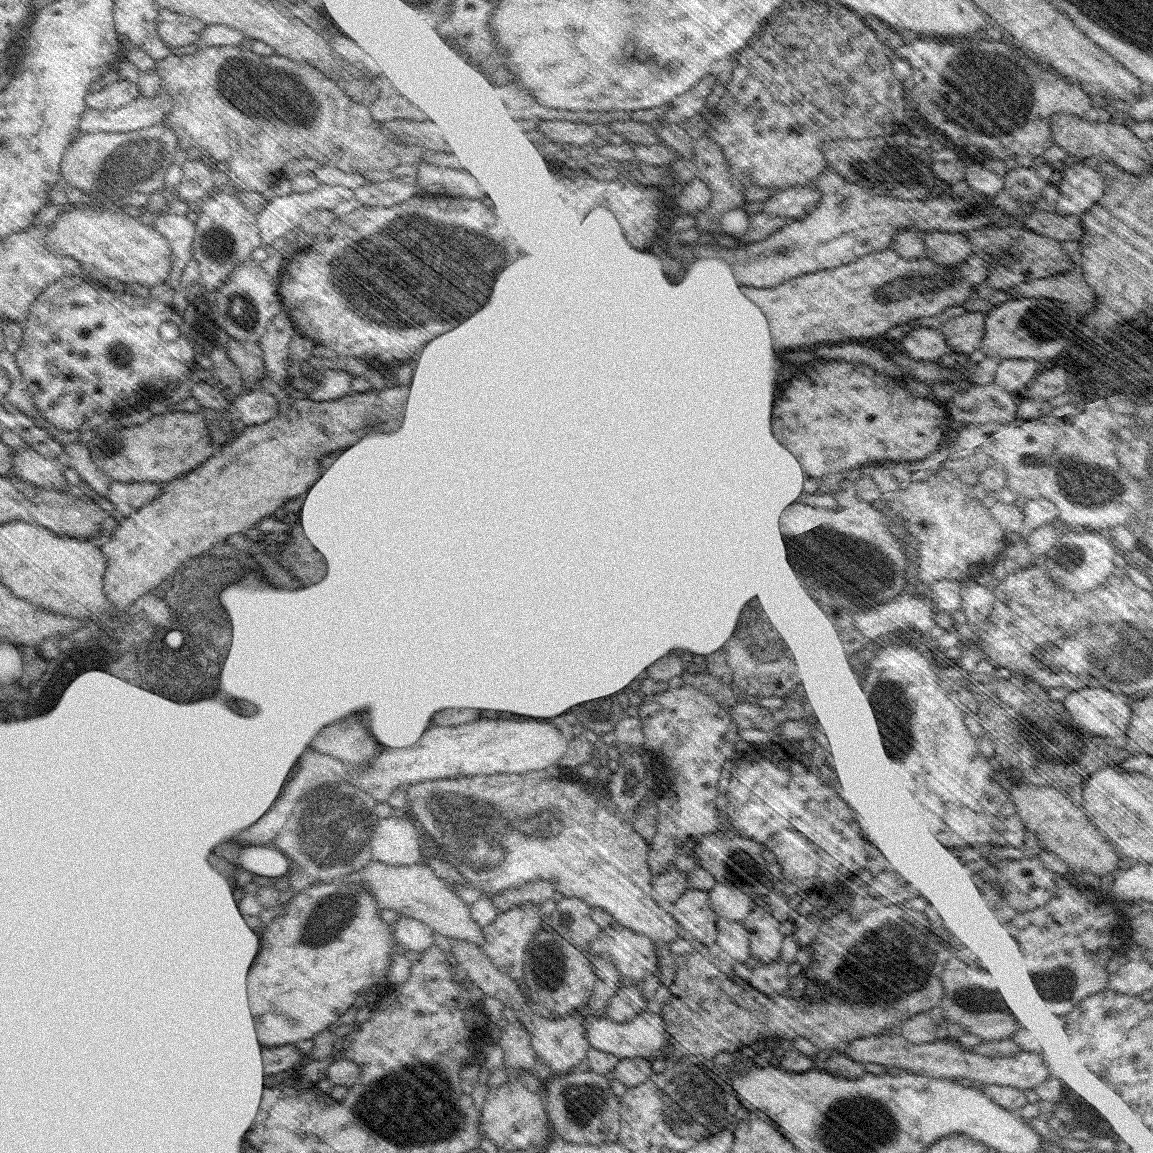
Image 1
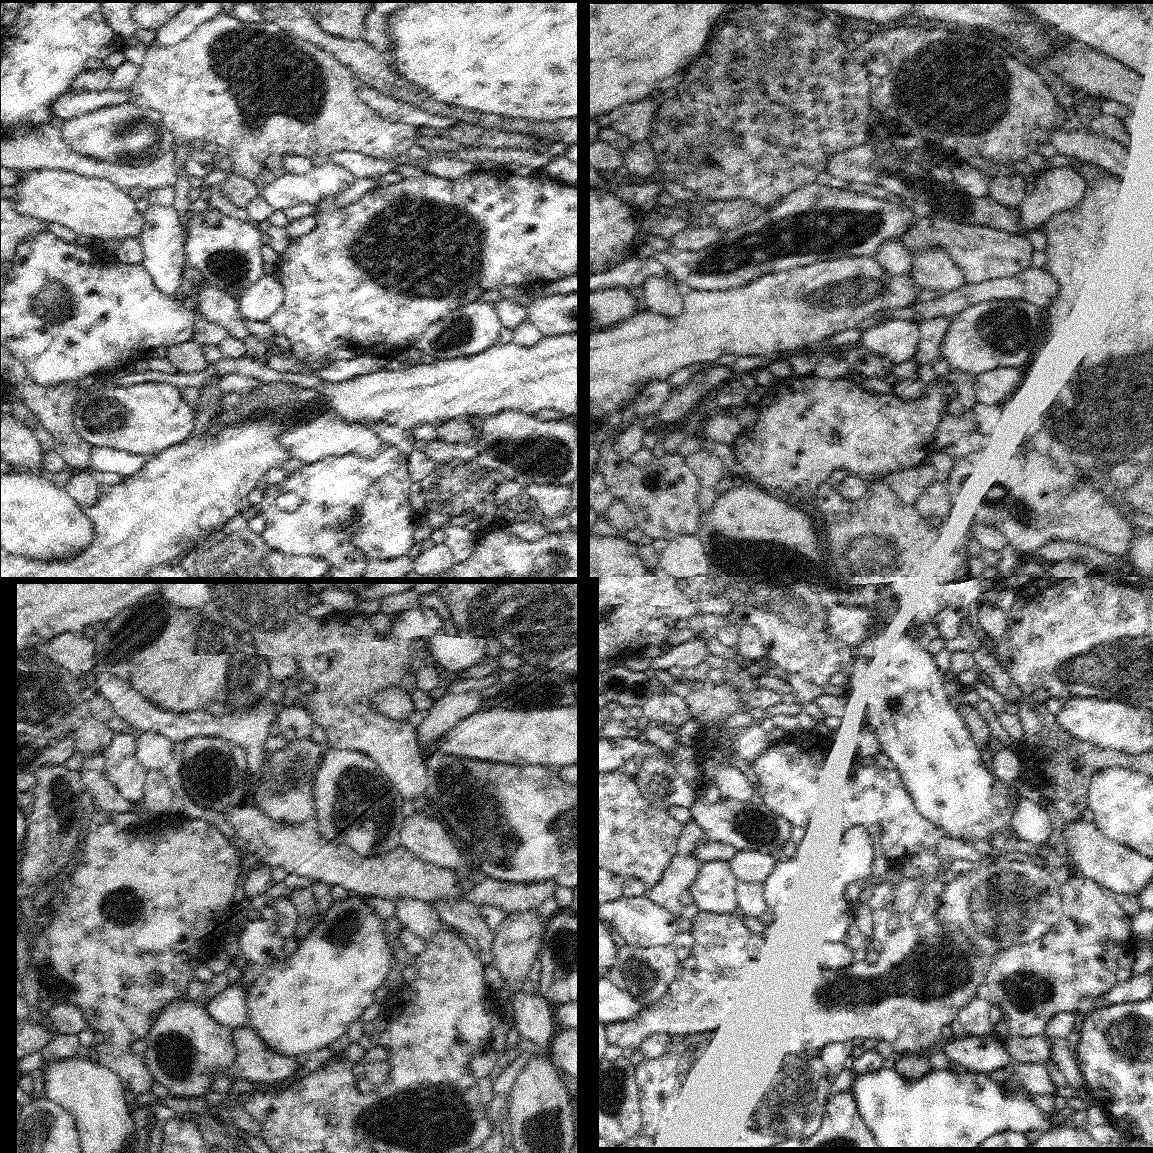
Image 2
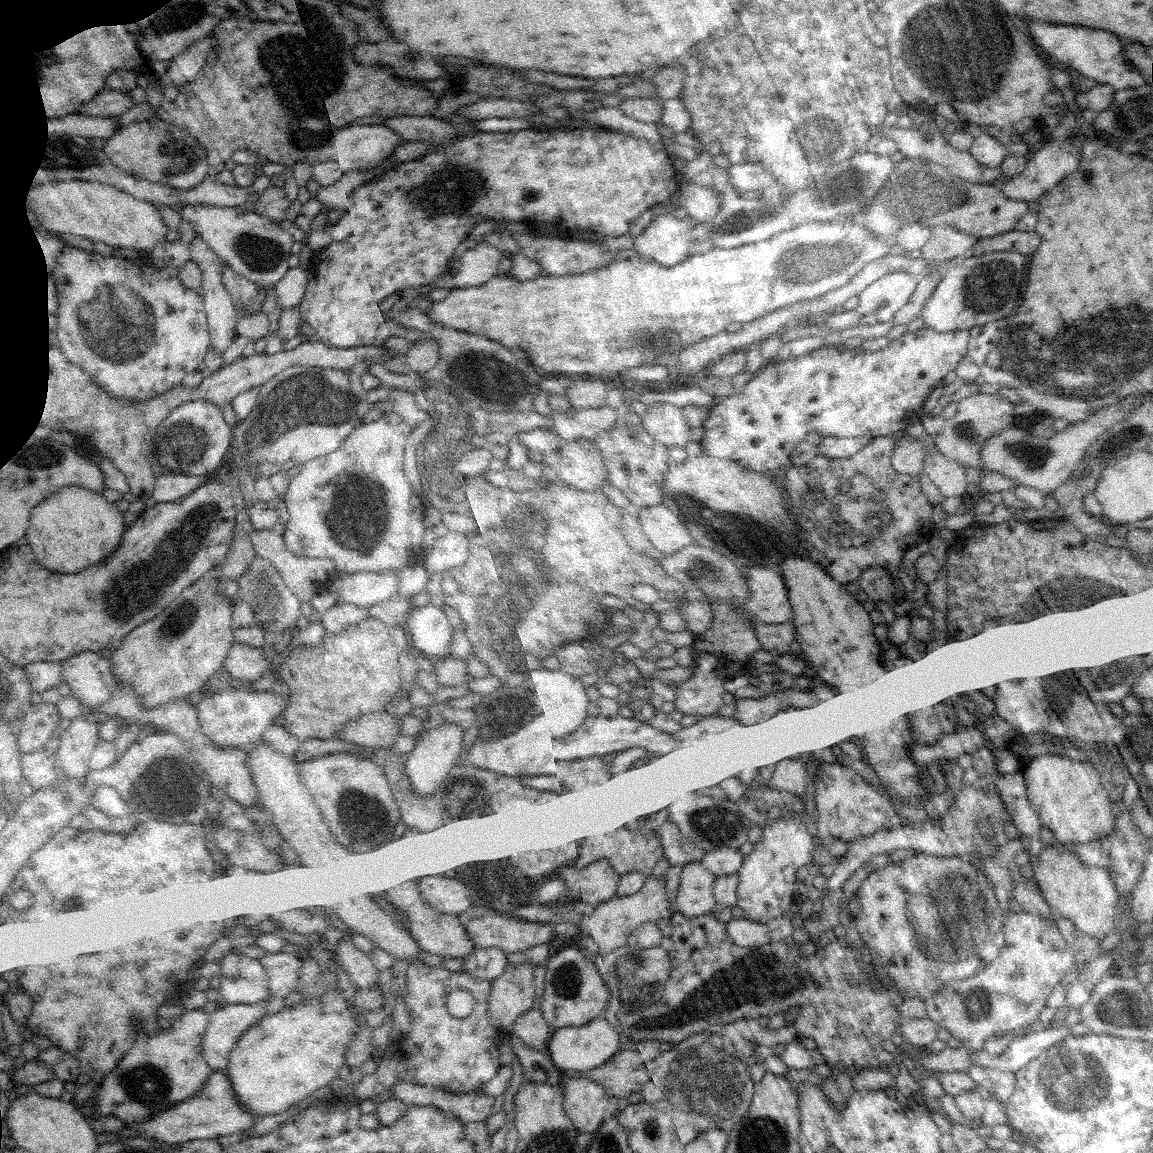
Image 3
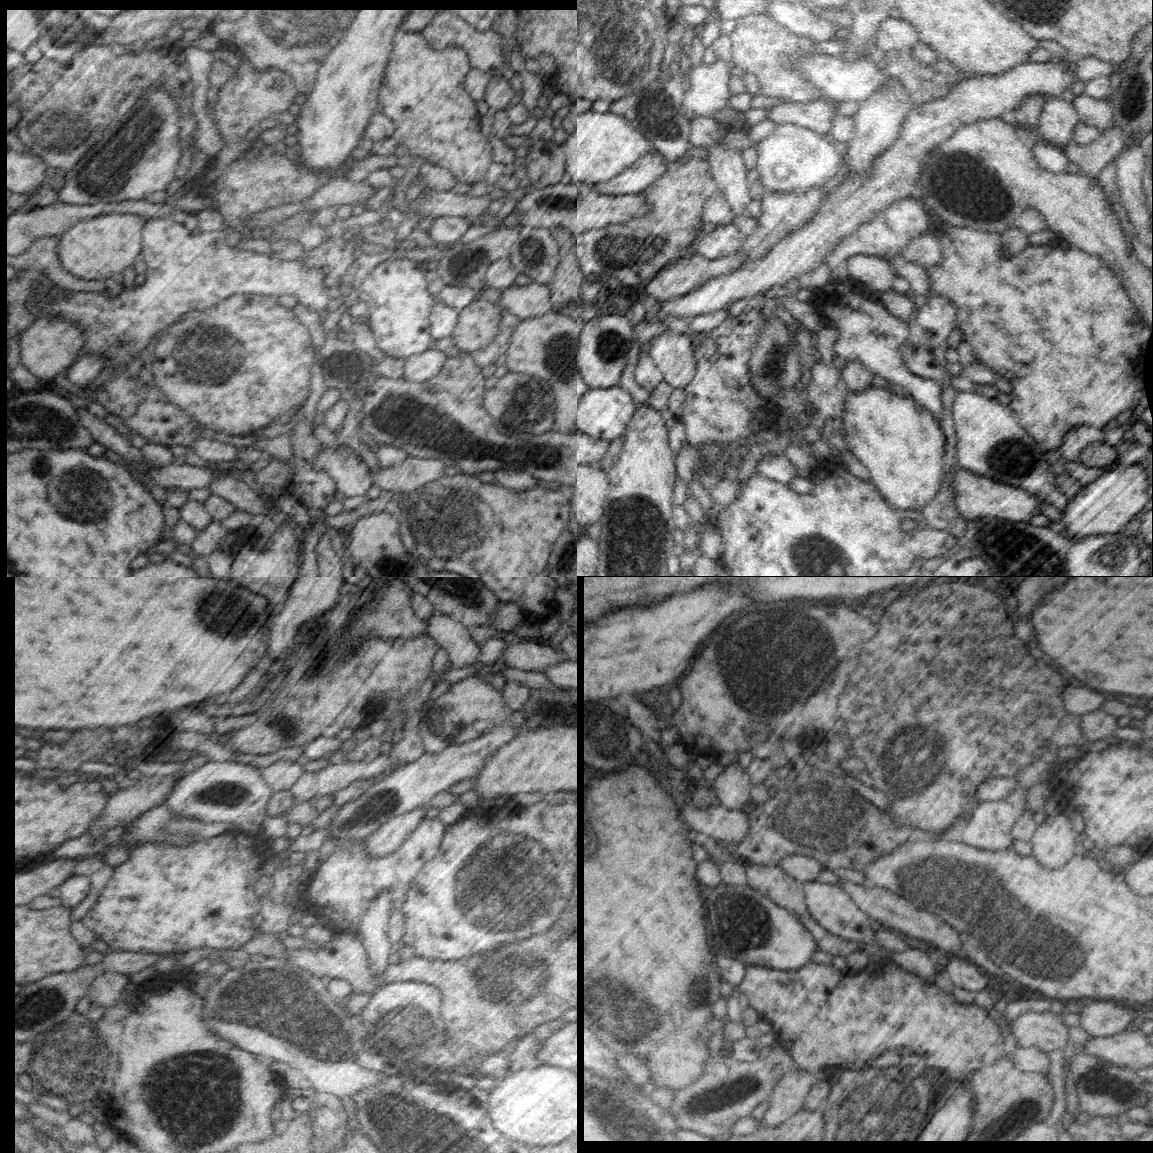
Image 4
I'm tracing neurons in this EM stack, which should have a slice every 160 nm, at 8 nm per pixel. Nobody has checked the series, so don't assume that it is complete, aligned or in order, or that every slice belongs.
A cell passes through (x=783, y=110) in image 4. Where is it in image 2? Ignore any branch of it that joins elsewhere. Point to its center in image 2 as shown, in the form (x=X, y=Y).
(x=394, y=703)

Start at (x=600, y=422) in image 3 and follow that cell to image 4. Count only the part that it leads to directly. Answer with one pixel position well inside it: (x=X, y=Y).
(x=1130, y=1049)

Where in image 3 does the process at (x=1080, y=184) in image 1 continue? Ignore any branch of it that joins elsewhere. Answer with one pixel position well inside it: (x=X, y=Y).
(x=1053, y=164)

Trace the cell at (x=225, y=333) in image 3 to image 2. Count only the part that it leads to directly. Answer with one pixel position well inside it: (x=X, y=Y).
(x=162, y=240)

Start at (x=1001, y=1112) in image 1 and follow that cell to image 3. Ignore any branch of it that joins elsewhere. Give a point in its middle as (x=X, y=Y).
(x=882, y=1136)

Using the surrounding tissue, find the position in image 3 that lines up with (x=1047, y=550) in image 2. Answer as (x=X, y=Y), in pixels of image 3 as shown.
(x=1015, y=483)

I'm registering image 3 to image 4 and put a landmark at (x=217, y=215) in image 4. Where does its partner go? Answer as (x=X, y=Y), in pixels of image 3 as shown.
(x=949, y=751)

